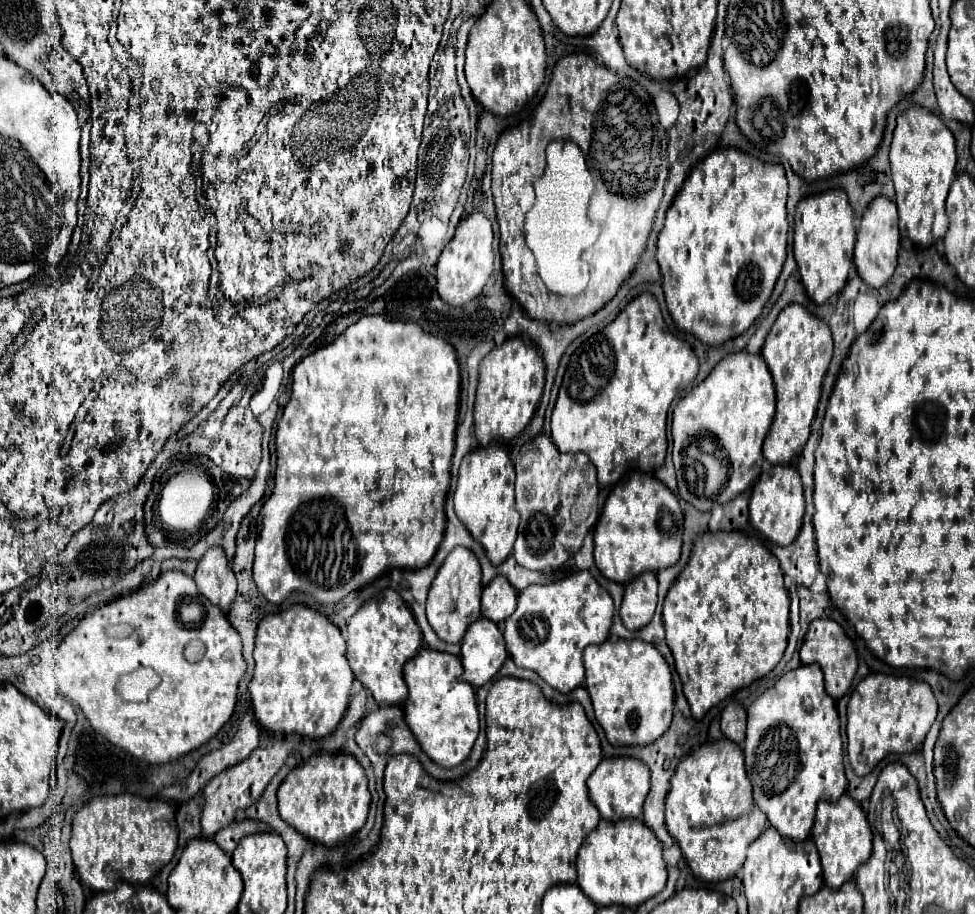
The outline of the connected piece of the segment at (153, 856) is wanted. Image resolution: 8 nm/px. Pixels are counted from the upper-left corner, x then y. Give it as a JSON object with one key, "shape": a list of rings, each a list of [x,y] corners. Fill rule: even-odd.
{"shape":[[[131,794],[100,795],[84,803],[72,819],[70,851],[82,885],[104,891],[118,881],[148,883],[178,847],[176,811],[166,801]]]}

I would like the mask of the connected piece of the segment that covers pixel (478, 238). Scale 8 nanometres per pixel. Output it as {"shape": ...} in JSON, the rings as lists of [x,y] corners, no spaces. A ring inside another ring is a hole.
{"shape":[[[480,211],[466,215],[454,233],[454,239],[448,243],[444,255],[440,255],[436,265],[438,279],[438,295],[450,305],[466,305],[476,295],[480,295],[482,287],[488,283],[492,275],[492,225],[488,217]]]}

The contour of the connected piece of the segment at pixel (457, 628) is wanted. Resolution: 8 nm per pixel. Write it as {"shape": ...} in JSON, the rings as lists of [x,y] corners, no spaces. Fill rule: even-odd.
{"shape":[[[456,547],[438,569],[438,575],[430,587],[426,601],[428,623],[446,643],[460,643],[470,623],[480,619],[480,595],[482,595],[482,573],[476,555],[466,547]]]}

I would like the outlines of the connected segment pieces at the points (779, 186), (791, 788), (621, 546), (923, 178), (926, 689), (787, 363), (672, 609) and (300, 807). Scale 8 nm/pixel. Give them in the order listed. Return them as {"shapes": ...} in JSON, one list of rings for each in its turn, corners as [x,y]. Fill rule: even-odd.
{"shapes":[[[[720,147],[710,151],[698,171],[690,173],[682,191],[666,211],[664,229],[658,235],[656,259],[662,271],[662,287],[674,323],[706,345],[722,345],[742,335],[762,313],[786,259],[786,193],[788,183],[780,163],[764,163],[740,149]]],[[[800,665],[798,669],[788,671],[786,675],[782,675],[774,687],[766,689],[750,707],[748,707],[748,731],[746,731],[746,741],[744,741],[744,755],[746,755],[746,771],[748,771],[748,779],[754,787],[754,801],[756,805],[766,813],[768,821],[772,827],[778,829],[780,835],[792,839],[792,841],[802,841],[810,835],[812,823],[814,823],[814,811],[816,811],[816,803],[820,799],[826,801],[836,801],[840,795],[846,793],[846,777],[844,777],[844,765],[842,765],[842,739],[840,739],[840,721],[838,721],[838,713],[836,713],[836,703],[834,699],[826,693],[824,689],[824,677],[822,677],[822,669],[818,665]]],[[[634,471],[606,499],[594,527],[594,561],[606,579],[628,583],[644,571],[658,573],[680,559],[682,521],[676,495],[654,475]]],[[[912,105],[896,117],[888,157],[892,167],[896,205],[900,213],[900,233],[918,245],[930,247],[948,231],[944,201],[956,173],[954,135],[938,115],[920,105]]],[[[870,673],[864,679],[860,679],[860,683],[856,685],[856,689],[848,701],[846,713],[848,713],[848,725],[846,725],[848,759],[850,759],[852,769],[858,775],[866,775],[888,753],[912,753],[924,743],[924,737],[928,735],[928,731],[936,719],[936,697],[926,681],[918,681],[912,677],[892,677],[892,675],[884,675],[884,673]]],[[[790,303],[780,311],[778,319],[774,321],[764,341],[762,357],[770,367],[778,395],[776,417],[764,441],[764,457],[772,465],[790,463],[800,455],[810,433],[810,423],[816,415],[822,379],[832,359],[830,327],[824,325],[818,317],[814,317],[810,311],[806,311],[806,307]]],[[[704,531],[694,539],[686,567],[666,593],[662,615],[666,643],[672,649],[684,695],[696,719],[702,719],[710,707],[734,691],[770,673],[780,663],[790,633],[790,597],[782,583],[780,563],[758,539],[742,531]]],[[[314,753],[308,761],[294,767],[278,789],[280,817],[296,831],[300,831],[306,839],[318,841],[328,847],[356,833],[366,823],[368,807],[370,791],[366,773],[362,765],[346,753]]]]}

